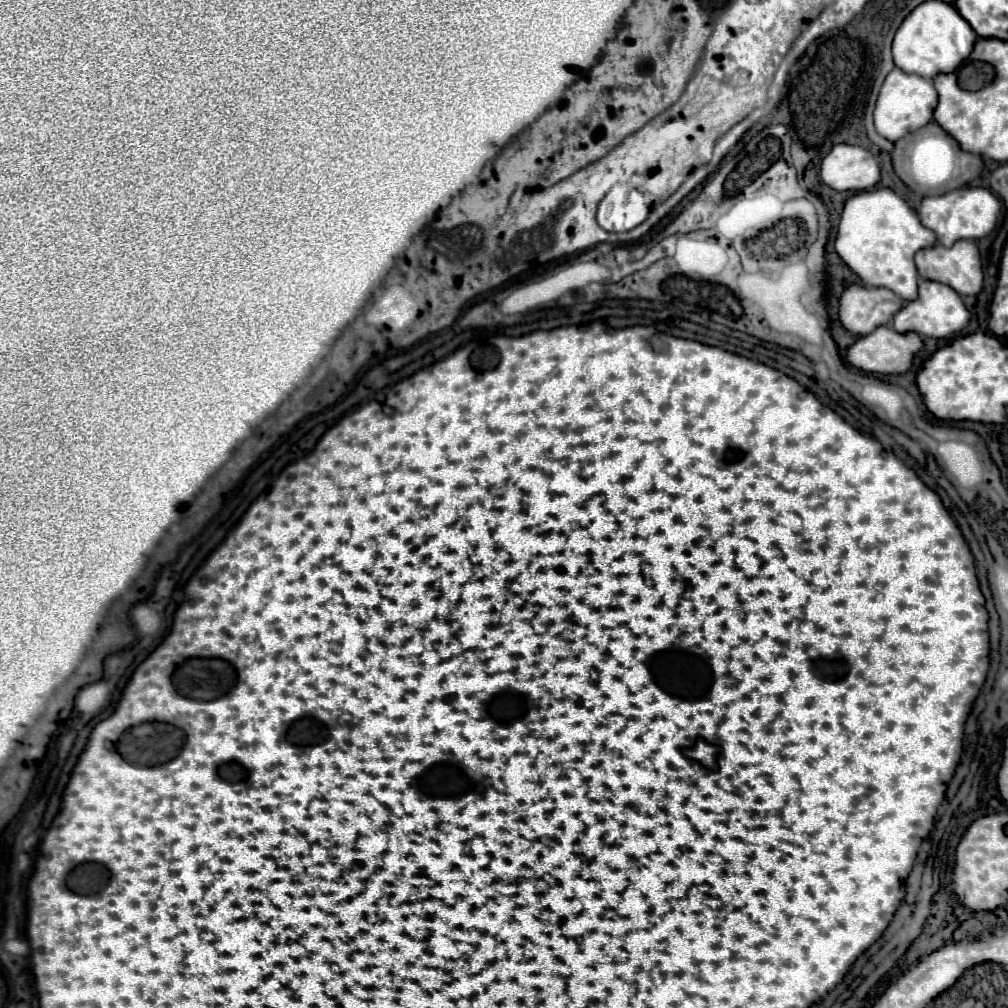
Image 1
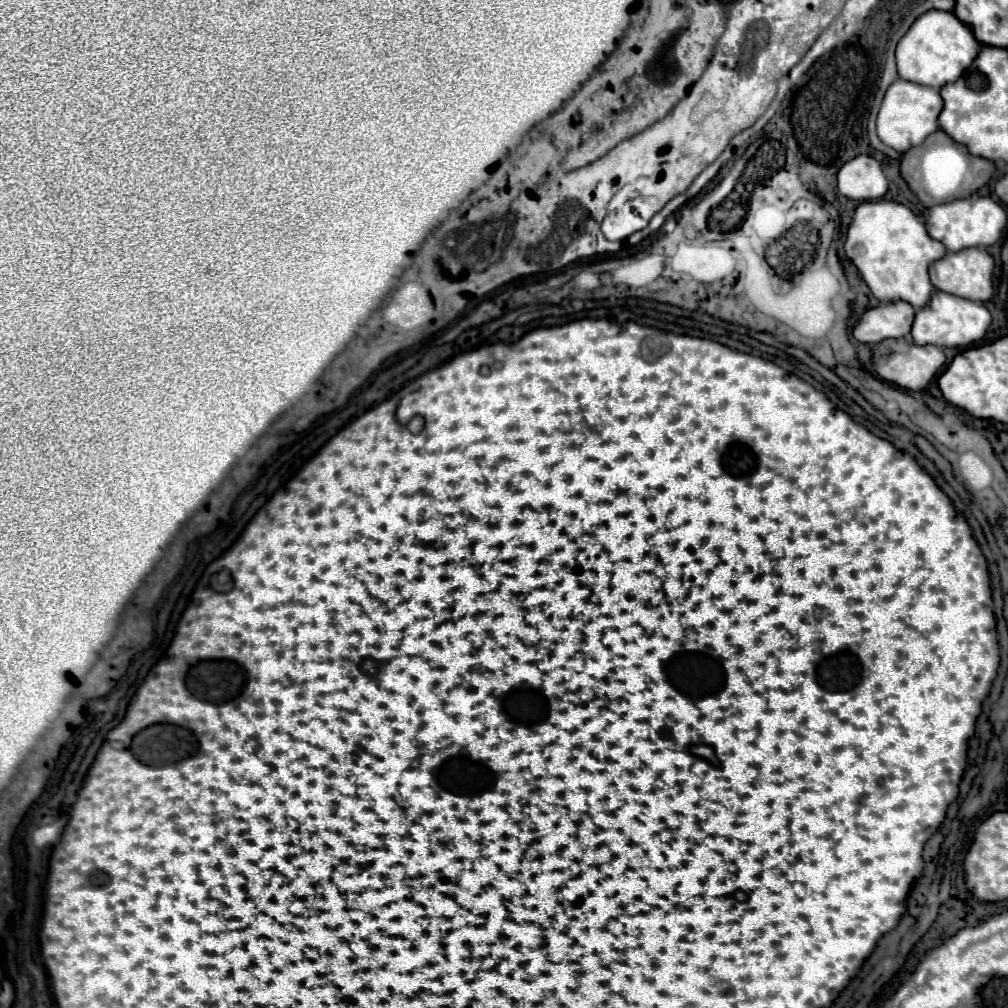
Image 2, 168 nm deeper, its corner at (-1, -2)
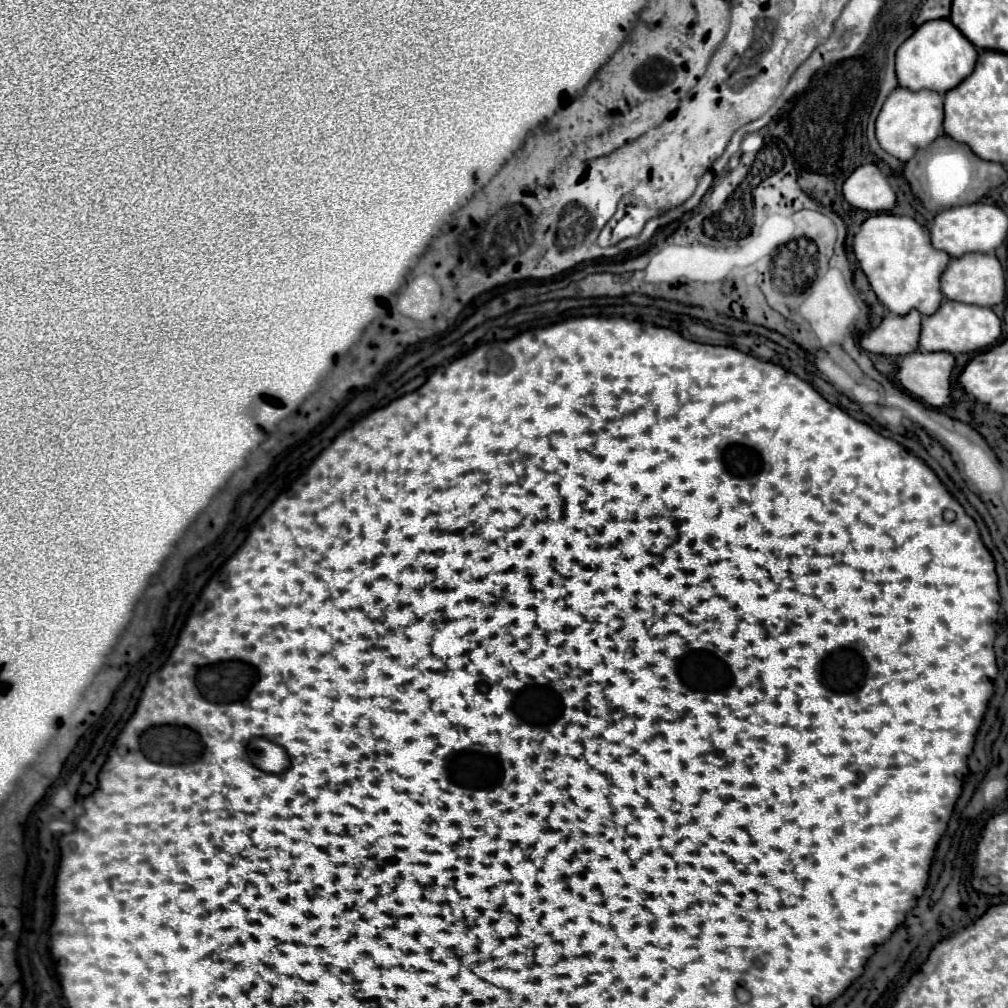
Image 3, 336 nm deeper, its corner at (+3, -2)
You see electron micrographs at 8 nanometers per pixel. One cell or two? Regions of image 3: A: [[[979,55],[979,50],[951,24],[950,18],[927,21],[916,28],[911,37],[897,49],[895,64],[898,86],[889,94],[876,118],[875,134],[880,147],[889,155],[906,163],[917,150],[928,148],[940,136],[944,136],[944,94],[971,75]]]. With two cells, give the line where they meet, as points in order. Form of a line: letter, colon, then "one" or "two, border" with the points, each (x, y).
A: two, border (898, 86), (900, 85), (911, 90), (926, 88), (934, 90), (943, 96)

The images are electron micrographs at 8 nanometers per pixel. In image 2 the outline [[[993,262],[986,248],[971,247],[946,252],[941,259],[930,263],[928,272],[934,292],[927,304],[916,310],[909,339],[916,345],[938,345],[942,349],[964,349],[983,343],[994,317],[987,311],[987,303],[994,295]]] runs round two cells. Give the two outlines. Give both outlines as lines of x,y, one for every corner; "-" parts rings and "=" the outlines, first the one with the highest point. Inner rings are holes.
983,247
946,252
941,259
930,263
928,267
930,281
934,290
950,293
962,299
970,299
970,301
989,303
994,295
993,262
993,257
=
934,290
926,305
916,310
911,325
910,340
916,345
938,345
946,348
968,348
976,343
983,343
987,328
993,321
994,314
987,311
987,303
962,299
950,293

